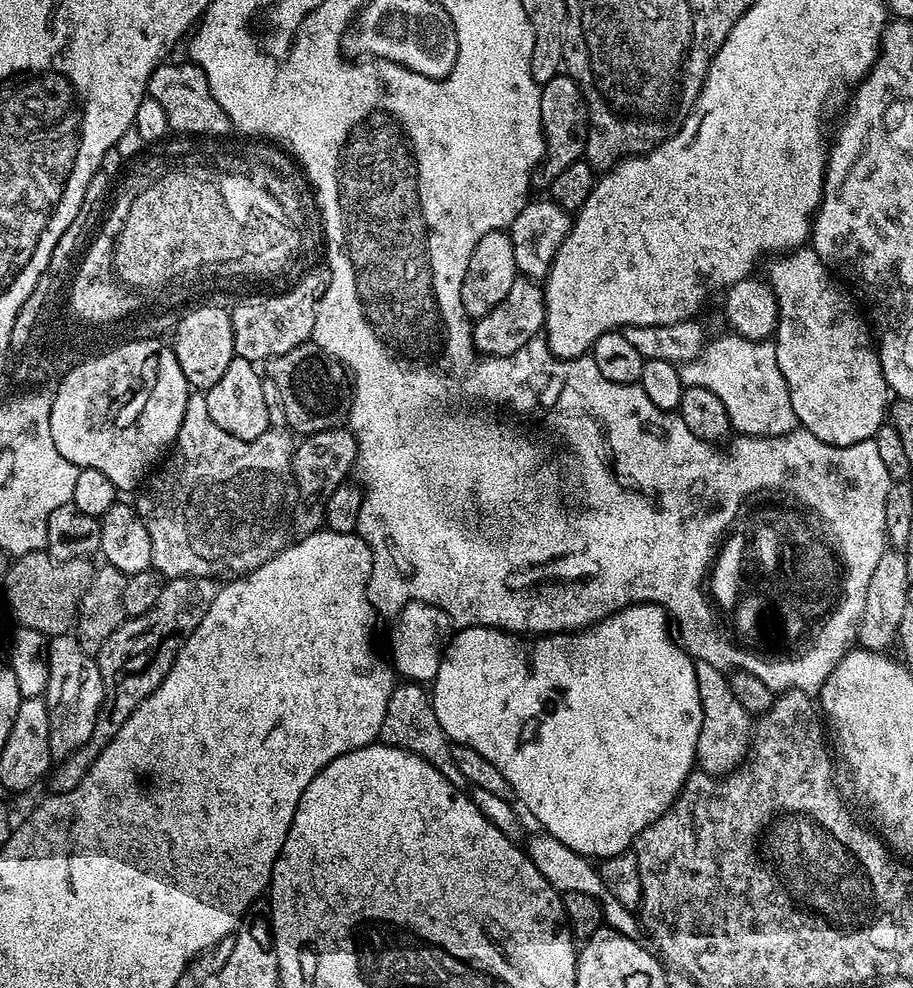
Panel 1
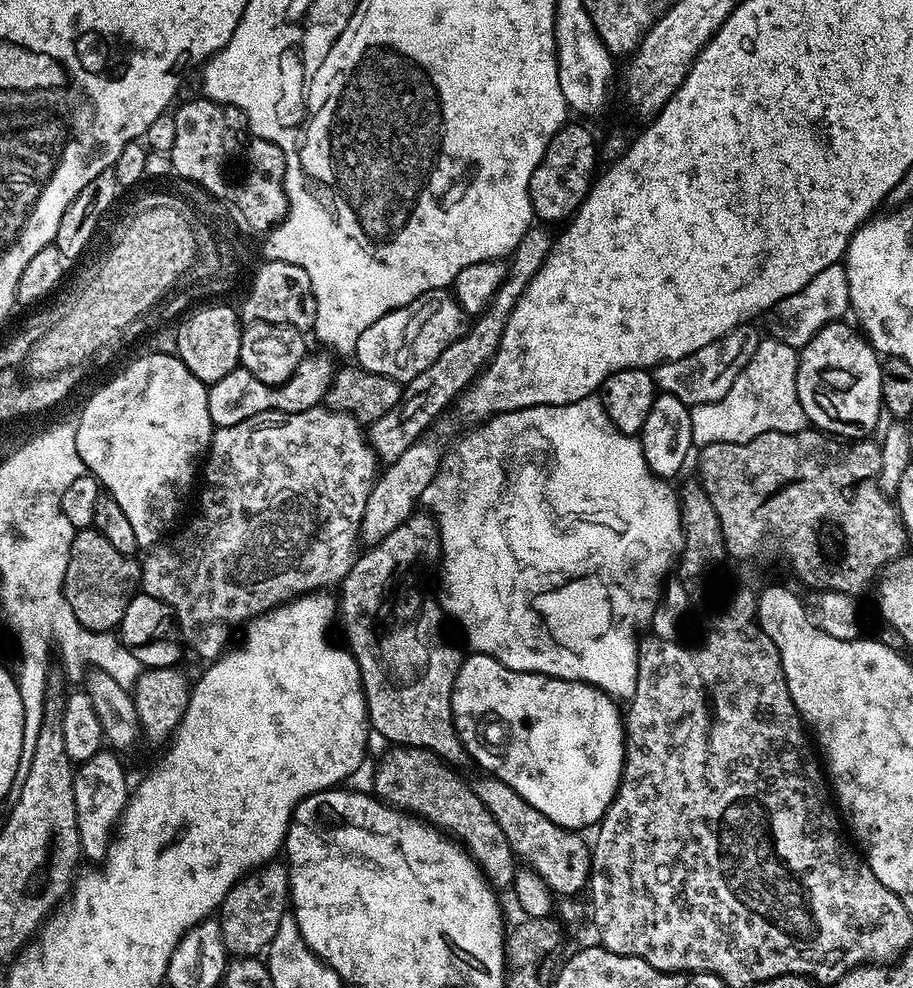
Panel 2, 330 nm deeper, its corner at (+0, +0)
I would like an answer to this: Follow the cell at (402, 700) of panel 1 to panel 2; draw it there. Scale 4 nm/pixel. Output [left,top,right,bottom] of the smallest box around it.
[374,746,518,890]

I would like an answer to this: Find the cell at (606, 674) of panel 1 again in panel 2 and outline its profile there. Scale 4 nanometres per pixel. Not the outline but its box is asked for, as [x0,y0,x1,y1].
[452,654,624,830]

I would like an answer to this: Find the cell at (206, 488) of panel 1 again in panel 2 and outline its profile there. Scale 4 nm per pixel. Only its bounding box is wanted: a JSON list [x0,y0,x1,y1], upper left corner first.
[140,406,378,662]

